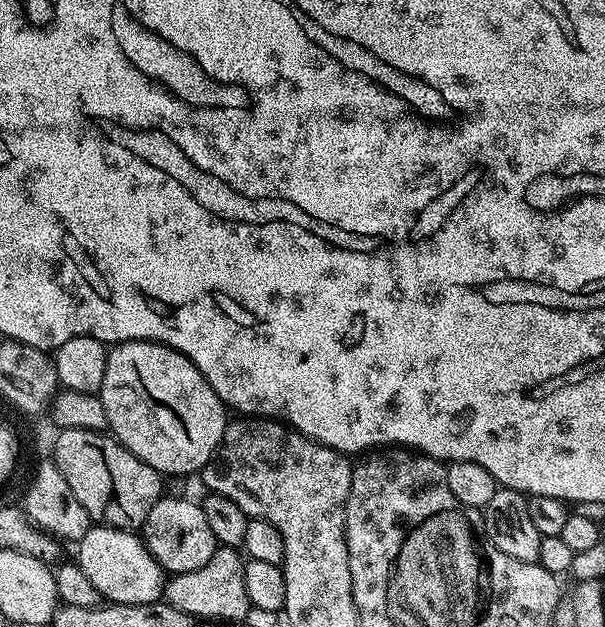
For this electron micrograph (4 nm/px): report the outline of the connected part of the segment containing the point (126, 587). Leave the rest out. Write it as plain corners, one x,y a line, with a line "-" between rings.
95,524
79,539
77,549
77,565
89,576
100,599
120,606
140,606
164,597
165,571
138,533

